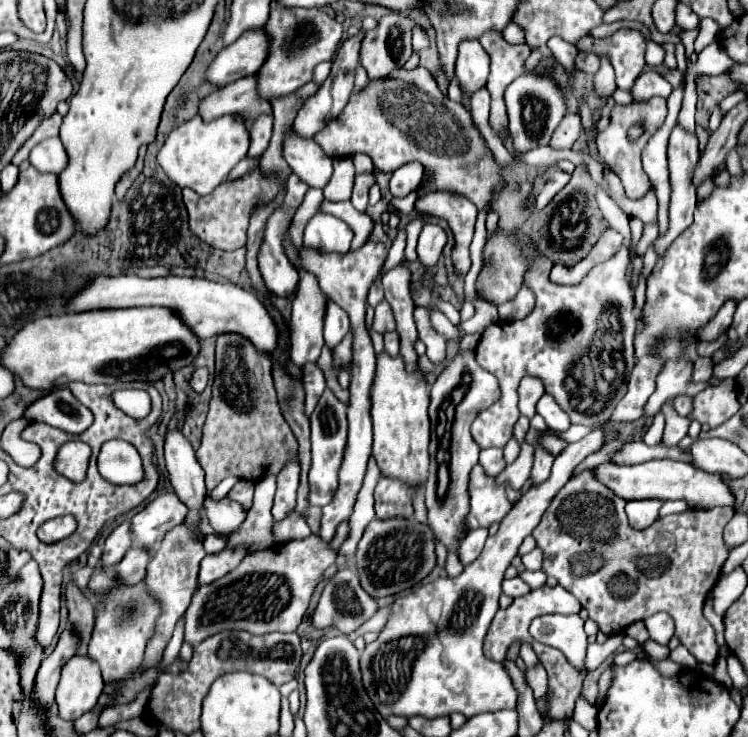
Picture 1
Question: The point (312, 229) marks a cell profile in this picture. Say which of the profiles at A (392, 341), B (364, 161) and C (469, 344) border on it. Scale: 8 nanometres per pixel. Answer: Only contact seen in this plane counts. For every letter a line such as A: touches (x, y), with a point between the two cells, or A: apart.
A: apart
B: apart
C: apart

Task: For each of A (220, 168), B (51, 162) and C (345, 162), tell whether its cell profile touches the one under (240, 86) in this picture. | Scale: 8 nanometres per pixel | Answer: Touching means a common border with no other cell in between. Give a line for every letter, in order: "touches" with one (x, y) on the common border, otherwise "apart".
A: touches (213, 119)
B: apart
C: apart

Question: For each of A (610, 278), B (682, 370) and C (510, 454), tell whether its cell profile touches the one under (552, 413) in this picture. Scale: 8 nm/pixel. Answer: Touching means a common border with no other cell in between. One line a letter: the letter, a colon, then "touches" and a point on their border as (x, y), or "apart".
A: touches (560, 406)
B: apart
C: apart

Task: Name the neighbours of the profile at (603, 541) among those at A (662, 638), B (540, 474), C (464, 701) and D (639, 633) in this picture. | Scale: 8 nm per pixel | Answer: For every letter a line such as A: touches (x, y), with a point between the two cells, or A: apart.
A: touches (668, 615)
B: apart
C: touches (550, 503)
D: touches (633, 623)

